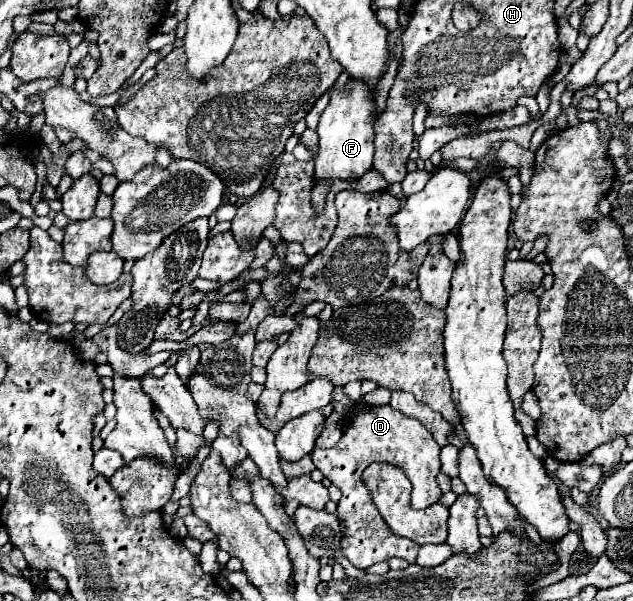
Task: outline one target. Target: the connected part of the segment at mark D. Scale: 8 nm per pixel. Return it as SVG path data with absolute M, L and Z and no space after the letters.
M390 404L384 406L362 406L360 410L352 410L350 424L346 426L346 432L332 448L314 448L312 460L318 470L326 478L332 480L334 486L342 490L340 498L340 510L336 512L338 518L344 522L346 530L342 536L342 554L356 566L356 568L370 568L376 562L390 560L390 558L404 558L408 562L416 560L418 544L410 538L396 536L388 530L382 516L378 514L376 506L370 500L370 494L360 480L366 466L372 462L390 462L396 464L408 472L408 478L412 482L412 508L428 508L442 496L436 474L440 472L440 446L434 442L432 434L426 430L426 426L410 416L404 416L402 412L394 410Z

